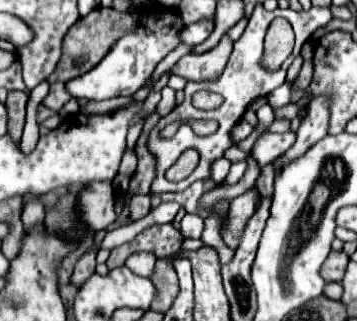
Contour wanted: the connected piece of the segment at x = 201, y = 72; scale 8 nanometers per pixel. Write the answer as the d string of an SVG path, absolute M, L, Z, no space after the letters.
M227 34L221 36L219 44L205 54L187 54L173 68L173 74L179 74L187 80L213 80L225 68L225 62L231 54L231 38Z

